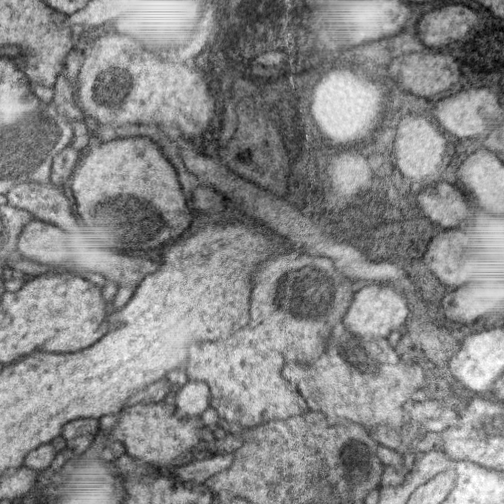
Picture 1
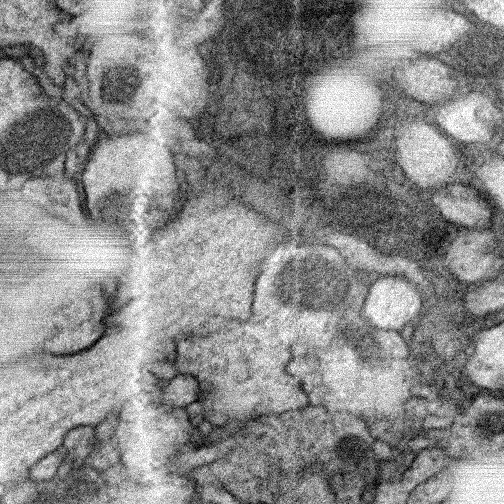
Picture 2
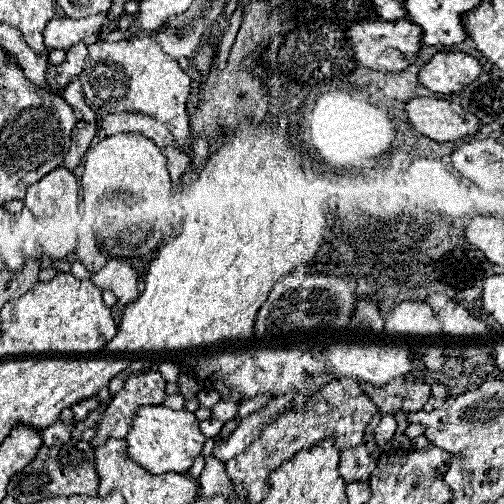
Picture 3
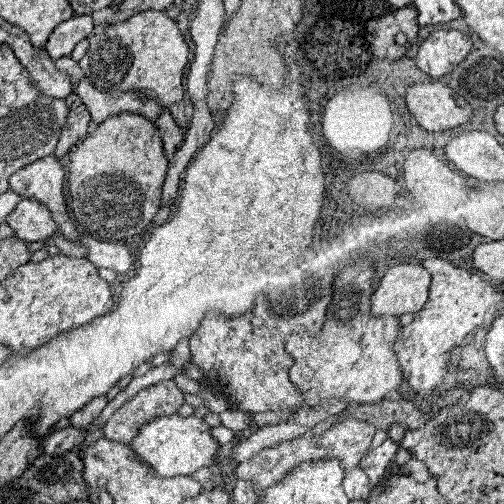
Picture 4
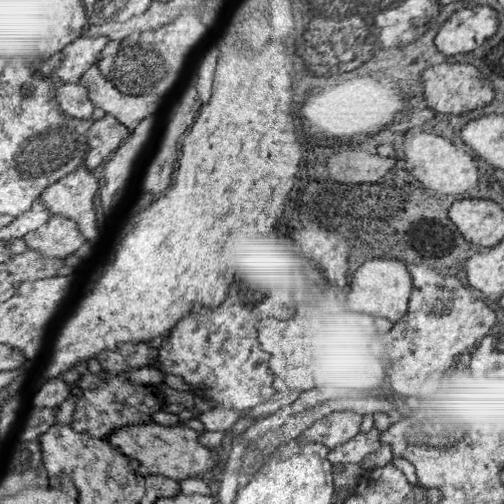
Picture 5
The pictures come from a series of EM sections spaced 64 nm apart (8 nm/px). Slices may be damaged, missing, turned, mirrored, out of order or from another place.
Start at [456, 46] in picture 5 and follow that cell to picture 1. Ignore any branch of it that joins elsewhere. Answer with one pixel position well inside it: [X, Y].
[447, 25]

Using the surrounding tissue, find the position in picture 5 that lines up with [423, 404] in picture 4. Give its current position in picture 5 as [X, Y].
[409, 406]

